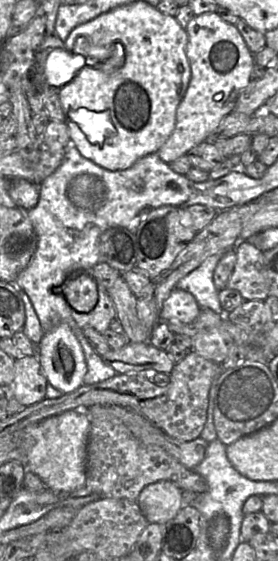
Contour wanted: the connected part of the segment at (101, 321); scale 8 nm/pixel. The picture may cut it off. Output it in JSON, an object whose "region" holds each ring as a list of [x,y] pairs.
{"region":[[[105,287],[98,288],[98,303],[89,313],[80,313],[71,309],[72,317],[80,329],[92,327],[103,334],[110,323],[117,317],[114,303]]]}

